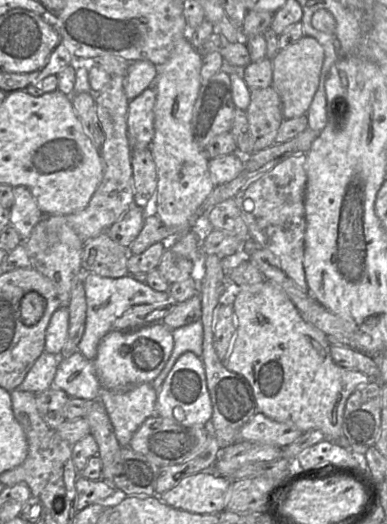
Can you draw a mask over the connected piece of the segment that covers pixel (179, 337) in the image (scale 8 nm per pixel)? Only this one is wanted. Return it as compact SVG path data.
M200 320L172 330L172 335L174 345L171 356L162 372L151 382L156 390L163 384L182 354L192 352L201 357L203 353L203 325Z

